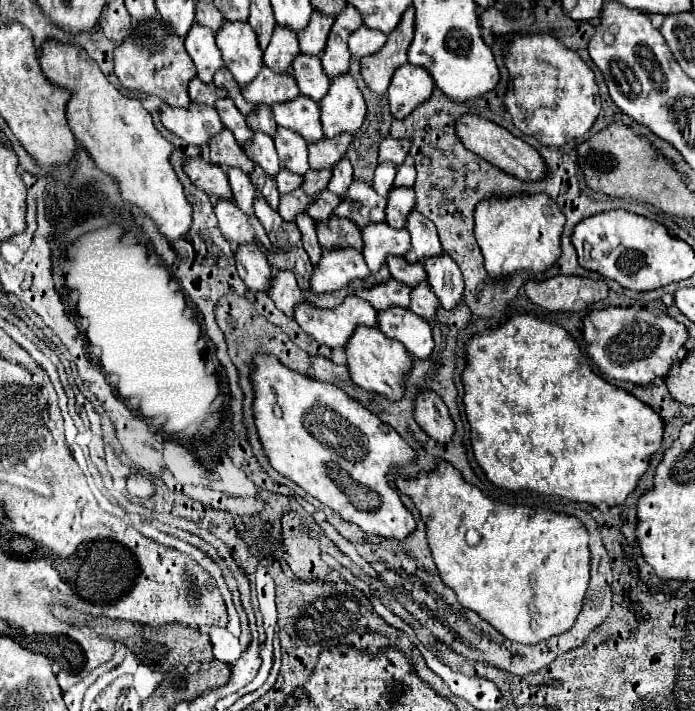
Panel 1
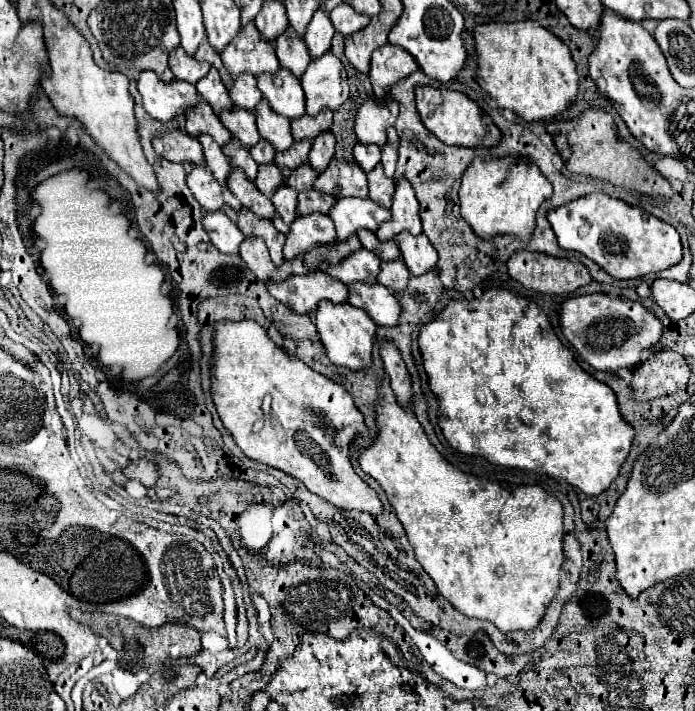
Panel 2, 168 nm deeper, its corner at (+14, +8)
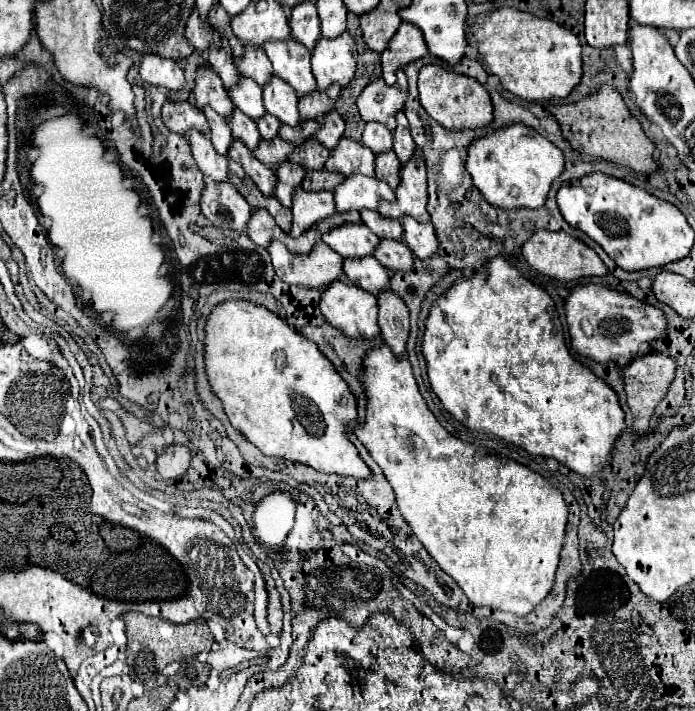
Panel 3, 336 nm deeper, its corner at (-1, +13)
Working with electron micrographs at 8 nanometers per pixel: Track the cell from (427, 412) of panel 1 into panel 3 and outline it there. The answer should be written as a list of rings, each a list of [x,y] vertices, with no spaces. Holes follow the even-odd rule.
[[[384,290],[384,294],[378,294],[378,326],[384,342],[392,348],[394,354],[402,356],[406,352],[406,340],[408,340],[408,308],[404,306],[402,298],[394,294],[394,290]]]

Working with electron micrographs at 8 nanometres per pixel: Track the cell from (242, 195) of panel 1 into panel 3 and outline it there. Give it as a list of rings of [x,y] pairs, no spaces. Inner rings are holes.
[[[204,106],[202,112],[206,114],[206,120],[210,124],[210,140],[212,140],[214,148],[216,148],[216,152],[218,154],[228,154],[228,148],[232,144],[232,132],[228,130],[228,124],[210,106],[208,108]]]

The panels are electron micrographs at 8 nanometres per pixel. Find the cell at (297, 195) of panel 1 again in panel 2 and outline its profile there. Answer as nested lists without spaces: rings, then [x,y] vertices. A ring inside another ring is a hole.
[[[275,163],[259,165],[259,173],[257,173],[257,179],[255,179],[255,185],[265,197],[273,197],[273,191],[277,191],[277,187],[281,187],[285,183],[285,179],[287,179],[287,171],[283,171]]]

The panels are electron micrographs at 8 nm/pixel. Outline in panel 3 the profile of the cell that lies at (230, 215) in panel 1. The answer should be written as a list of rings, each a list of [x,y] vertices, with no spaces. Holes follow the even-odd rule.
[[[190,130],[188,144],[192,148],[192,156],[202,170],[202,174],[210,176],[212,180],[228,180],[228,158],[222,154],[216,154],[210,138],[206,134],[200,134],[198,130]]]

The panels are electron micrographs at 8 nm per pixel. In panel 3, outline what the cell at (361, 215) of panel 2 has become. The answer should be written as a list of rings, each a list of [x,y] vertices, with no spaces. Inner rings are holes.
[[[352,174],[344,178],[344,182],[334,190],[334,202],[338,212],[364,208],[376,210],[380,198],[388,202],[396,200],[394,190],[386,182],[380,182],[378,178],[368,178],[364,174]]]

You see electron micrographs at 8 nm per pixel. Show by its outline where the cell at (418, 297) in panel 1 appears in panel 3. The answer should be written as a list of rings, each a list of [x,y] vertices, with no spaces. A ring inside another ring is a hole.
[[[380,238],[380,246],[376,246],[376,260],[392,270],[410,270],[414,254],[404,242],[392,238]]]

